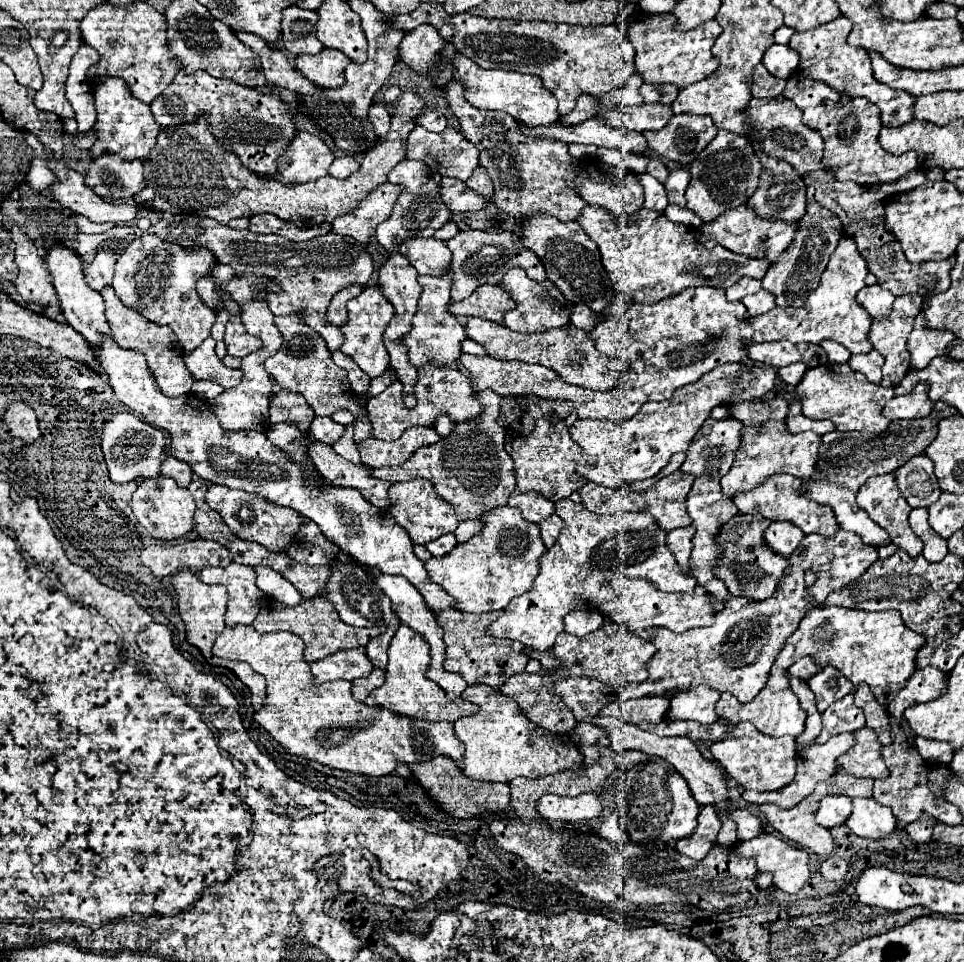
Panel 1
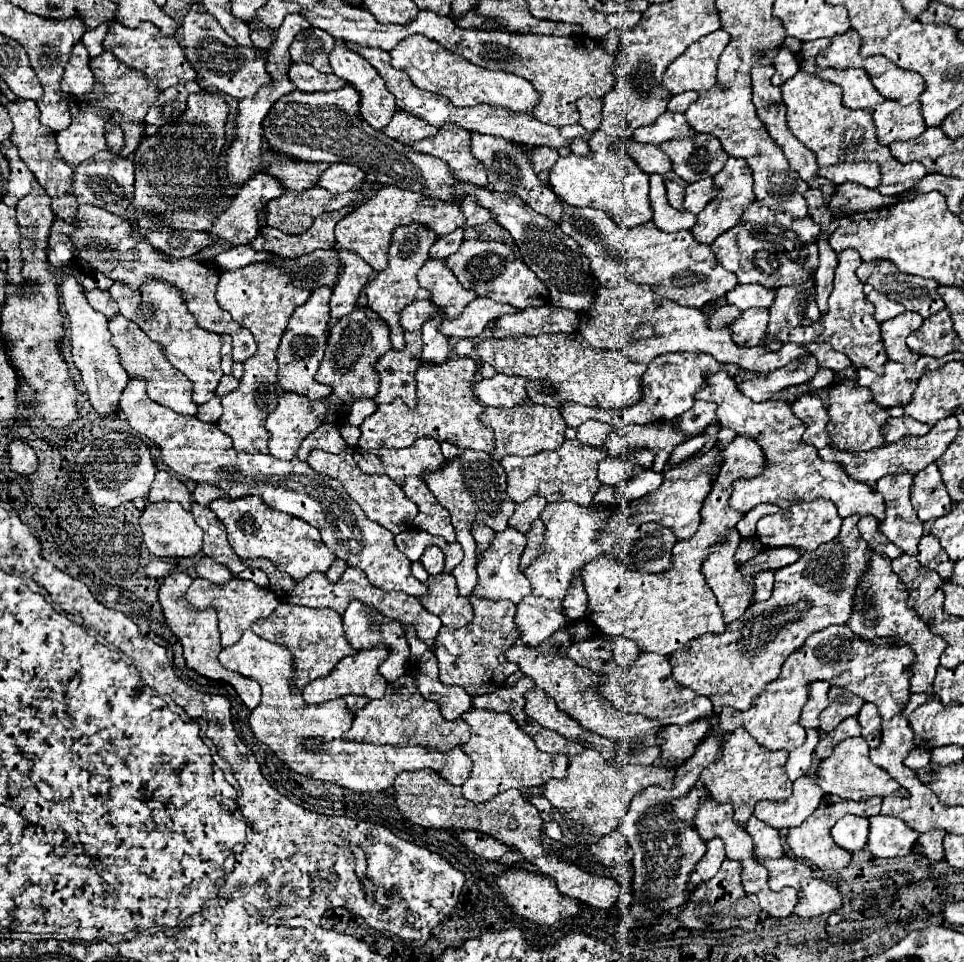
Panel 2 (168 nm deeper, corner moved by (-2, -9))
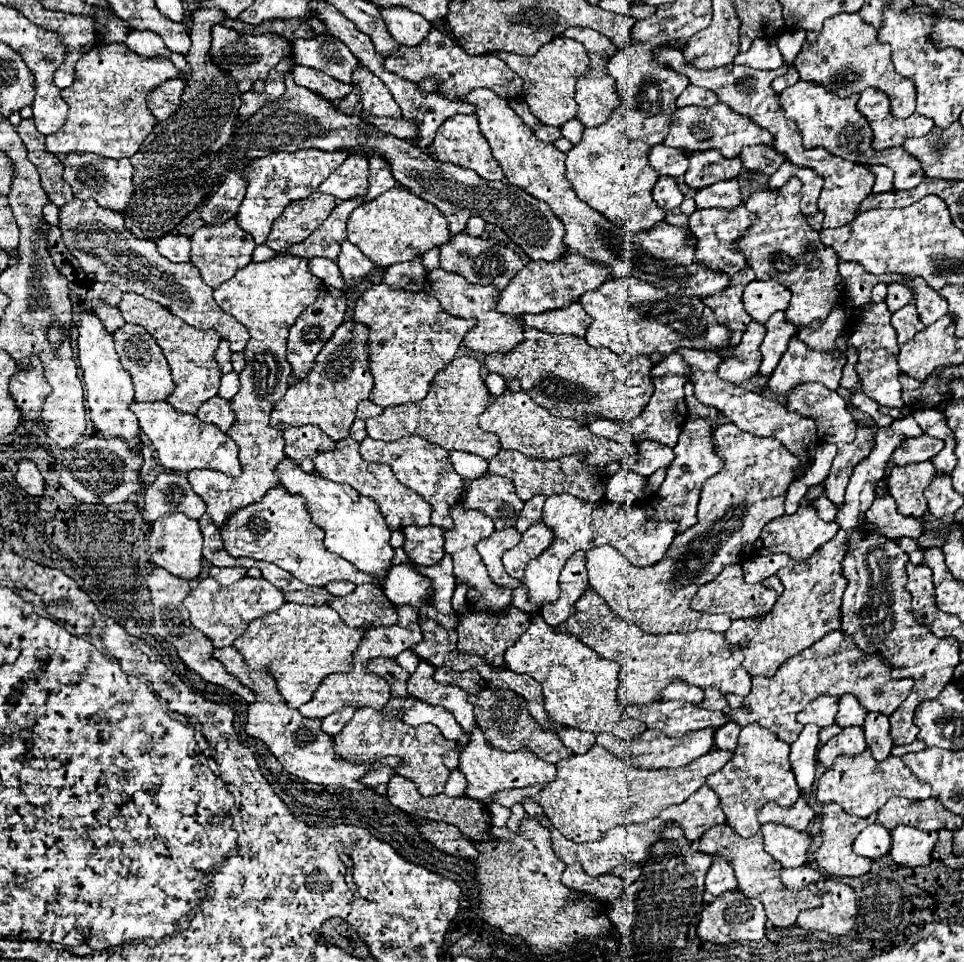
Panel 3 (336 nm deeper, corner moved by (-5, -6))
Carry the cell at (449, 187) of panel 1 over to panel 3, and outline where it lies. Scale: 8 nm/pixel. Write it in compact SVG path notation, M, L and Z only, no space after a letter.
M404 187L384 191L374 201L356 207L348 219L348 241L354 243L378 267L410 261L416 253L426 253L432 247L440 247L450 241L450 237L452 233L442 211Z

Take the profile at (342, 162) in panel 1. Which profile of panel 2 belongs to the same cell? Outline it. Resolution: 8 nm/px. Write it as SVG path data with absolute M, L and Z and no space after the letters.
M331 164L319 178L319 186L329 190L331 194L343 194L349 190L357 190L365 182L365 172L353 164Z

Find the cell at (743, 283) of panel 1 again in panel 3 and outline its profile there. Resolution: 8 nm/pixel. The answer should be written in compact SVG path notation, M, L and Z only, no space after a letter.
M776 279L752 281L742 293L744 309L758 323L766 323L774 311L786 311L790 301L790 291Z

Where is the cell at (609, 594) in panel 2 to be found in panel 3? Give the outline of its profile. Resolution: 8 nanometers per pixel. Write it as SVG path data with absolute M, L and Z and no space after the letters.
M722 423L714 429L716 449L724 457L724 469L716 473L712 479L708 479L700 493L698 503L698 523L690 527L688 531L676 535L672 541L672 547L666 551L664 559L652 567L634 567L630 565L624 555L614 549L612 545L600 545L586 553L586 569L588 569L588 583L590 587L604 599L604 603L610 607L614 617L626 619L636 623L644 633L690 633L698 629L708 629L716 633L724 633L730 627L730 617L724 613L712 615L712 613L700 613L690 609L690 601L694 599L700 585L708 583L714 575L718 575L720 567L728 563L738 563L742 559L748 559L756 539L760 537L760 531L764 523L784 515L784 493L788 485L792 483L792 471L800 465L796 463L796 457L786 451L782 443L776 443L774 439L756 437L748 431L740 431L732 423Z

